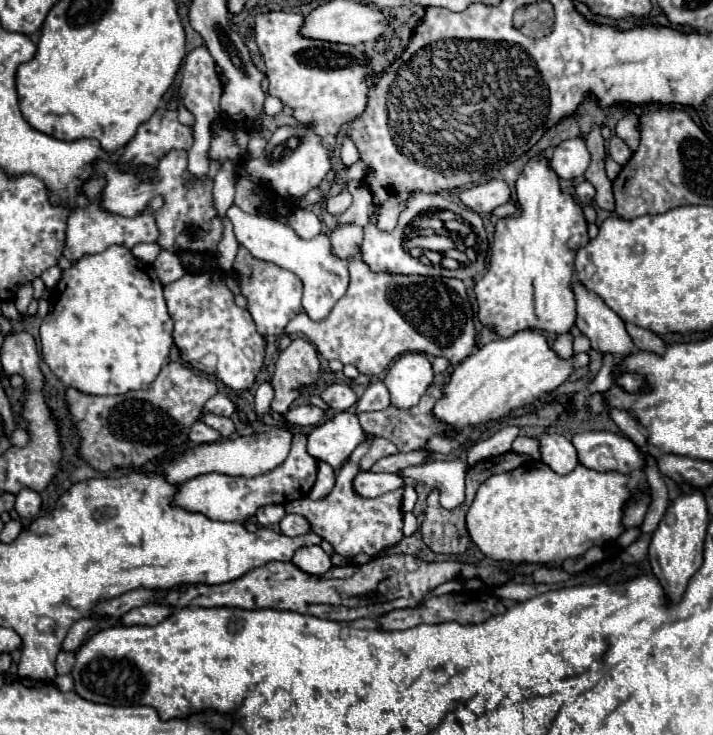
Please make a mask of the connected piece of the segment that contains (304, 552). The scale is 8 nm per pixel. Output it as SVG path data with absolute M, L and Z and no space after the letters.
M307 545L307 547L299 547L291 559L303 573L307 575L323 575L327 573L333 565L331 565L331 557L319 547L319 545Z

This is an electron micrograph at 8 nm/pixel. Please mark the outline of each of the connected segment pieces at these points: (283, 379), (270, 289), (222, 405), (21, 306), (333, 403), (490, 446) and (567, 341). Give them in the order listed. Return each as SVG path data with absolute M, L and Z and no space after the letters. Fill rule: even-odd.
M295 339L281 351L275 373L271 377L271 387L275 389L275 399L271 409L285 413L291 403L301 395L301 389L311 389L319 379L319 355L317 349L307 339Z
M239 247L237 259L235 259L235 271L239 275L239 285L243 297L249 301L249 313L257 325L257 331L261 335L281 335L285 325L303 311L301 307L301 291L303 283L297 275L291 271L285 271L273 263L265 263L255 259L247 249Z
M217 393L215 397L211 397L207 403L205 403L205 413L215 413L215 415L225 415L225 417L231 417L235 413L235 403L229 395L223 395L223 393Z
M27 283L27 285L23 285L23 287L18 289L14 300L15 306L19 313L27 313L31 299L33 299L33 287Z
M331 385L321 393L323 401L329 403L331 409L335 411L347 411L349 407L353 407L357 403L357 395L349 385Z
M511 425L511 427L505 427L505 429L497 431L493 437L475 443L469 449L467 463L469 465L475 465L475 463L479 463L479 461L483 461L487 457L495 457L495 455L503 455L503 453L511 451L511 443L513 443L513 439L517 435L519 435L519 427L517 425Z
M565 333L565 335L561 335L561 337L553 343L553 351L555 351L561 359L571 359L571 355L573 355L571 343L573 343L573 335L571 335L571 333Z

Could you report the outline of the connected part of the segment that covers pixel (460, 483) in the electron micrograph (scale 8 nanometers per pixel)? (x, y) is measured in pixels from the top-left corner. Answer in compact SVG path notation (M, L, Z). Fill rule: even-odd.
M427 461L423 465L407 467L401 473L441 491L441 505L445 509L459 507L465 501L465 471L467 463L455 461Z

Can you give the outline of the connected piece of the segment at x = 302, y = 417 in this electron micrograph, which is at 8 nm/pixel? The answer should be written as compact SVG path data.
M299 405L299 407L291 407L287 413L285 413L285 421L291 423L291 425L301 425L301 427L307 427L307 425L317 425L323 417L323 411L319 407L313 407L313 405Z

